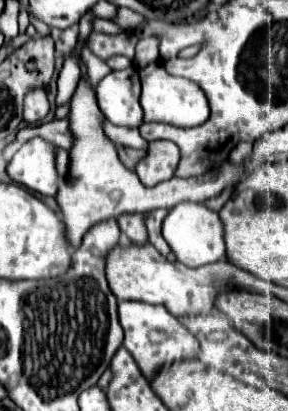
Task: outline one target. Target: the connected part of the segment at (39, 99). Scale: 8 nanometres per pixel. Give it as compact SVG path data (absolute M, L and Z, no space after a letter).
M35 89L29 91L25 97L25 105L23 105L23 115L27 123L39 123L45 119L45 115L49 113L49 101L43 89Z

